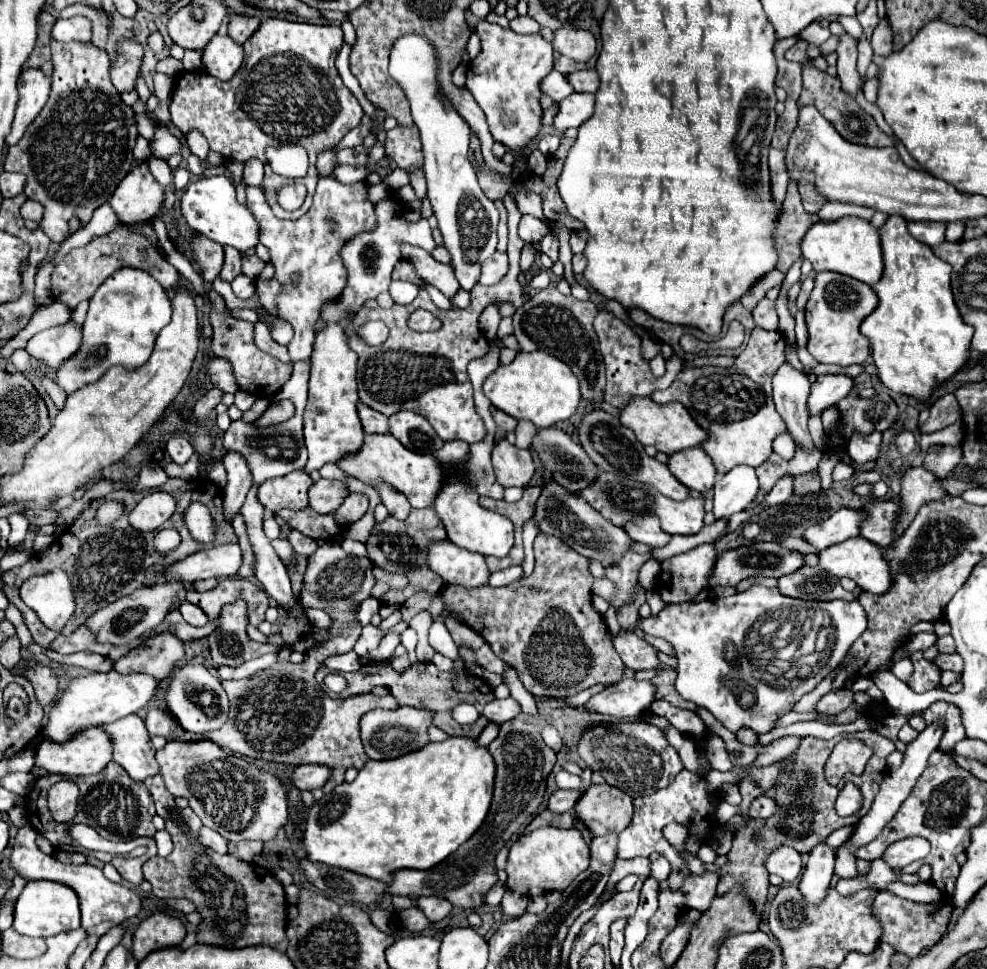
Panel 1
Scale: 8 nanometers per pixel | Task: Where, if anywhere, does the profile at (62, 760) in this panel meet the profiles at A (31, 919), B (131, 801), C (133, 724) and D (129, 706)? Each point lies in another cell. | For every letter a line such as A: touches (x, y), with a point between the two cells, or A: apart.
A: apart
B: touches (105, 768)
C: touches (112, 741)
D: touches (71, 738)

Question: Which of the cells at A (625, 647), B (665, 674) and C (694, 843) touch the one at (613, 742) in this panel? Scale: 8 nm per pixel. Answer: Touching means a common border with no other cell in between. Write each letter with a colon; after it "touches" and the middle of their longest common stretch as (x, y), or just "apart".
A: apart
B: apart
C: touches (660, 788)

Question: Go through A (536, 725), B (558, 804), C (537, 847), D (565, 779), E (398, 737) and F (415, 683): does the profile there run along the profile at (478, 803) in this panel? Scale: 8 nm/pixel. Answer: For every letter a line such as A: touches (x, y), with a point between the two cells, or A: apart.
A: touches (472, 833)
B: apart
C: apart
D: apart
E: touches (399, 757)
F: touches (462, 737)

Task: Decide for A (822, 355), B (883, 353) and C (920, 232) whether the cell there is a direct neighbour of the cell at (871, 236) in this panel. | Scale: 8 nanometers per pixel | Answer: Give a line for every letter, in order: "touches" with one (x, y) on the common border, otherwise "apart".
A: touches (847, 275)
B: touches (882, 258)
C: apart

